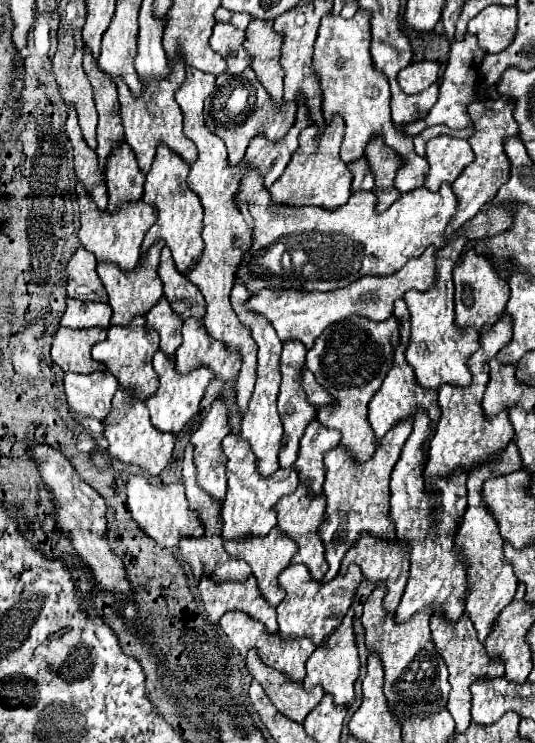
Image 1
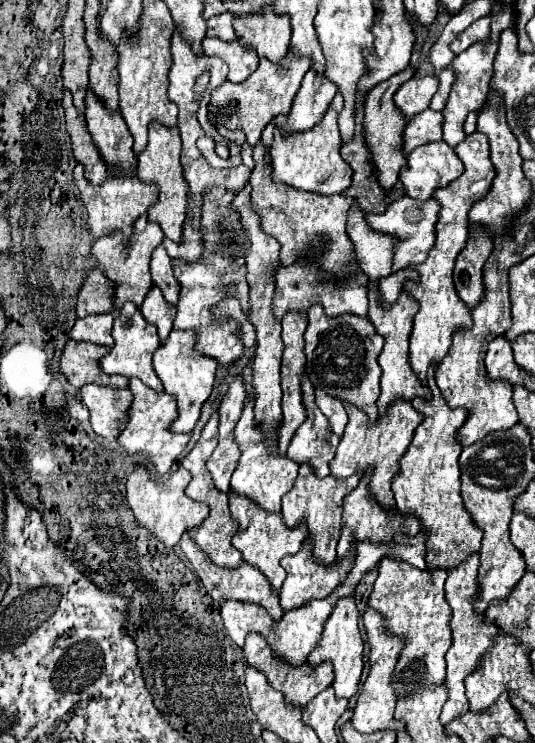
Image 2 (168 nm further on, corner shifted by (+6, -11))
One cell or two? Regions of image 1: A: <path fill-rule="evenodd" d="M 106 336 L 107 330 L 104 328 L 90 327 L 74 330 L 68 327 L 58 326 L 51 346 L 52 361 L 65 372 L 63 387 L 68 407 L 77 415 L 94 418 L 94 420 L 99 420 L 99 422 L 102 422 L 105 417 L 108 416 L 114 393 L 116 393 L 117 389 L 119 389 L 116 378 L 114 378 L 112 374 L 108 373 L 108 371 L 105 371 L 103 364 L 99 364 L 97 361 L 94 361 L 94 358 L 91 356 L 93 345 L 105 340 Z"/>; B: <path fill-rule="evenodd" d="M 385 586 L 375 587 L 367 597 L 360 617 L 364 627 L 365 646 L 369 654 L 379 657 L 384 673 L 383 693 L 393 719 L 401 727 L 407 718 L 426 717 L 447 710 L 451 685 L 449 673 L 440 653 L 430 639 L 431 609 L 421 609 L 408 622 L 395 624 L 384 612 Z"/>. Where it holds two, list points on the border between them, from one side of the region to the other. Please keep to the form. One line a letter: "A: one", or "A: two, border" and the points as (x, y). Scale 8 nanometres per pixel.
A: two, border (103, 369), (94, 370), (91, 373), (70, 371), (65, 373)
B: one

